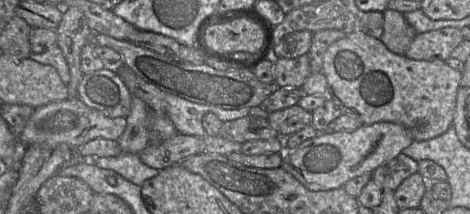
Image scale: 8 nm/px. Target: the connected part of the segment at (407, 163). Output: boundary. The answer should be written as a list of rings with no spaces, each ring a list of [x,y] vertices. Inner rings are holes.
[[[400,153],[392,160],[382,164],[372,173],[372,179],[382,188],[395,191],[409,176],[418,172],[418,162]]]

